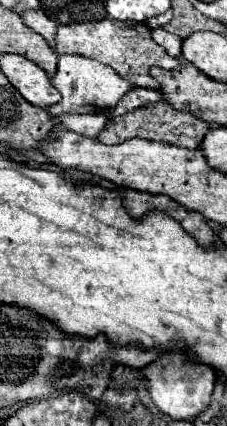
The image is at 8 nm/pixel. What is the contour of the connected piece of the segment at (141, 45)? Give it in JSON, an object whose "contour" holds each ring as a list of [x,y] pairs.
{"contour":[[[102,19],[94,23],[76,23],[76,25],[60,25],[56,31],[56,51],[70,53],[70,55],[82,55],[94,61],[100,61],[108,67],[112,67],[116,73],[126,77],[138,87],[148,89],[160,89],[160,83],[150,75],[150,67],[162,67],[162,69],[176,69],[184,65],[182,59],[170,57],[164,49],[160,49],[152,37],[150,27],[146,25],[132,25],[122,23],[114,19]]]}

